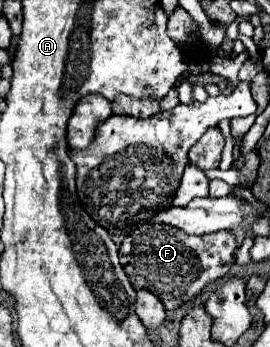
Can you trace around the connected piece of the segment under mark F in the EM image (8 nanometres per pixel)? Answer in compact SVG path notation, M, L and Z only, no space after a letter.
M141 225L127 235L119 247L121 265L131 277L135 289L149 289L155 293L165 309L175 309L191 297L199 295L205 285L229 273L235 251L235 237L231 231L209 233L207 237L187 235L171 225Z

